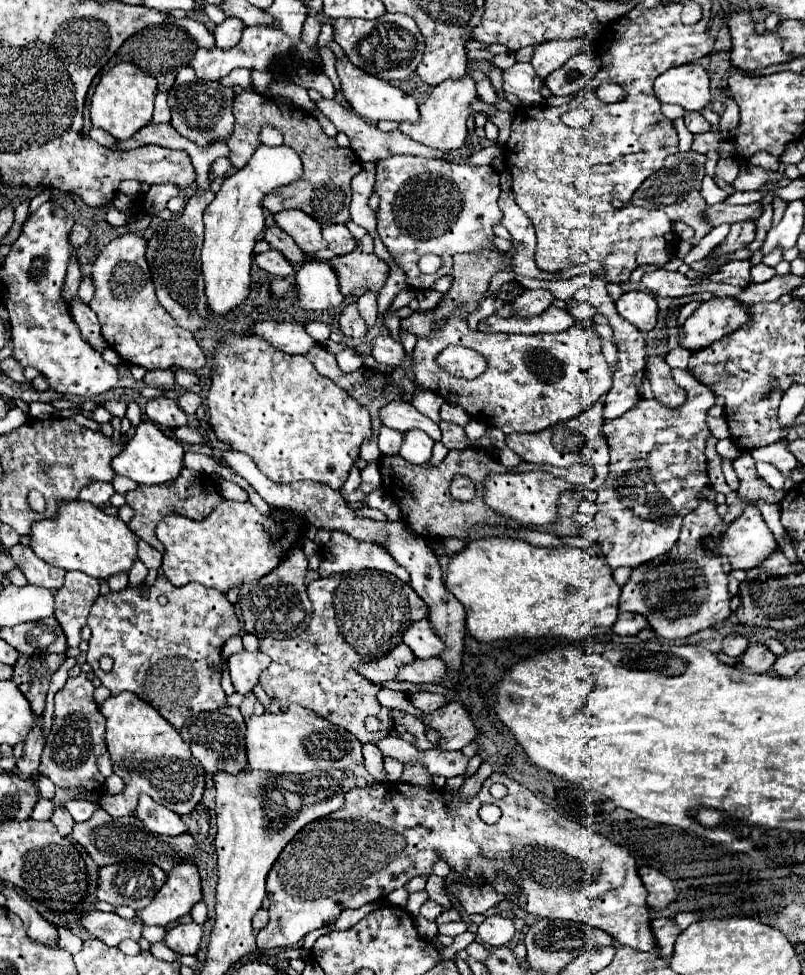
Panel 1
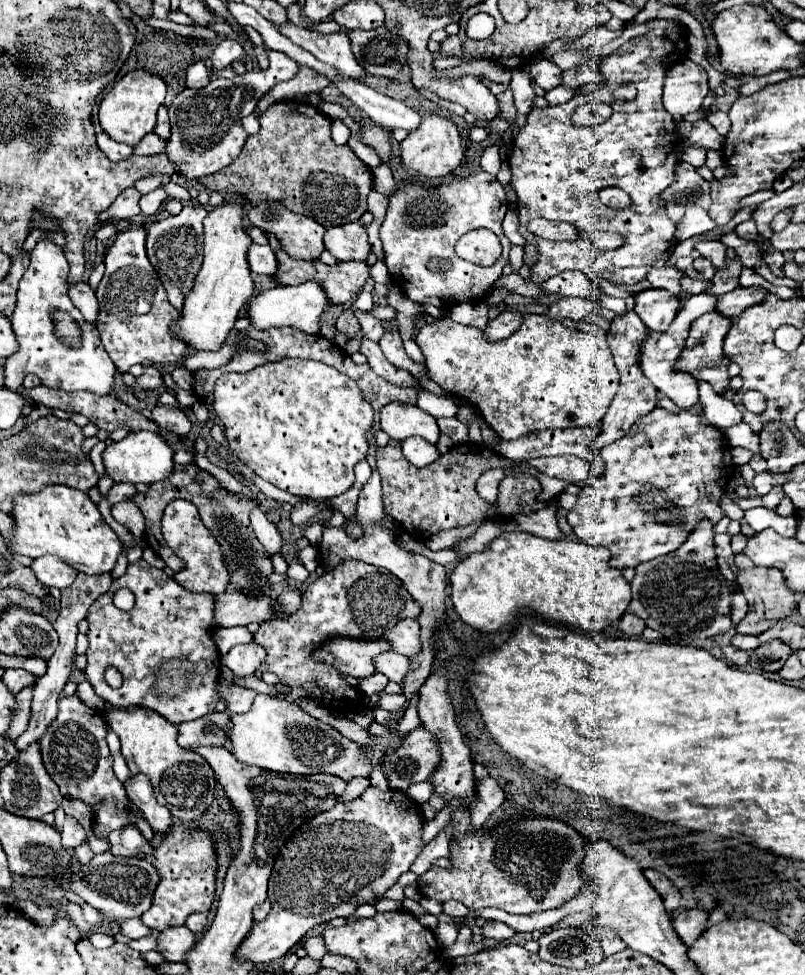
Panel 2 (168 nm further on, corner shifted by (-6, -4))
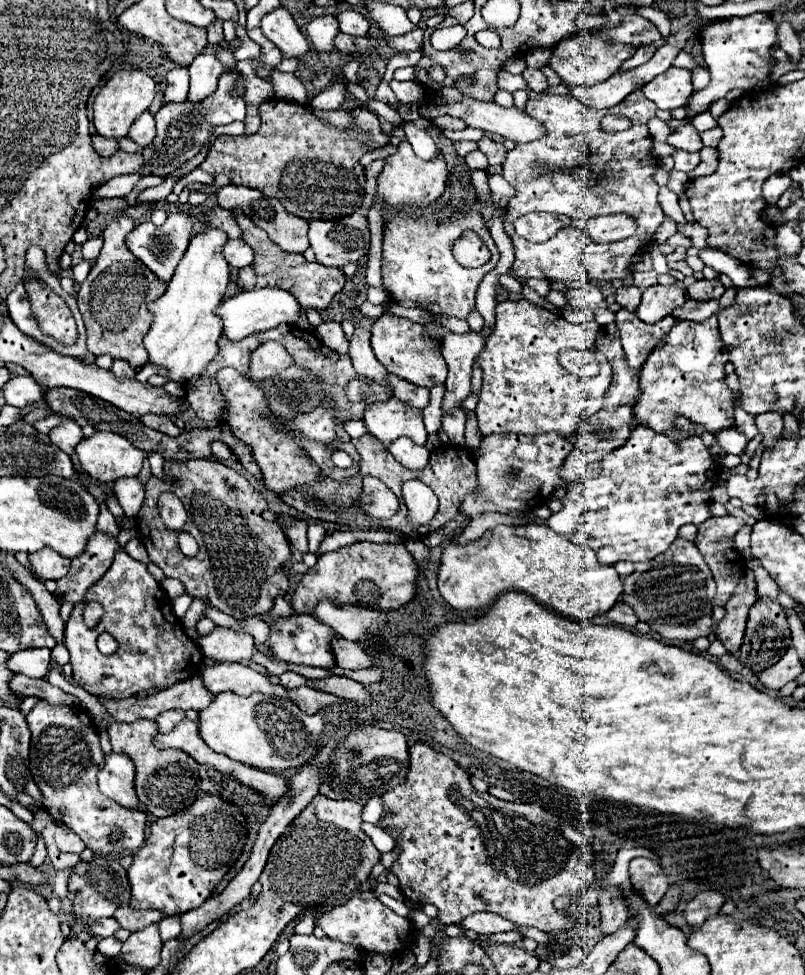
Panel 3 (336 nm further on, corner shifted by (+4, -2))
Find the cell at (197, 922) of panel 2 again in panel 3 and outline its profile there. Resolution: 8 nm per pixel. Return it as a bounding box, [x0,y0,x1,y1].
[158,916,180,942]

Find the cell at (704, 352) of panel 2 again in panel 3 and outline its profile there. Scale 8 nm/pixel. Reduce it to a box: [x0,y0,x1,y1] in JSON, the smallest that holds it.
[634,316,734,440]

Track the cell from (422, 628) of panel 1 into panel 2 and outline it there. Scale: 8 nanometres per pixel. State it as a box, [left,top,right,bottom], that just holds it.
[384,620,422,658]

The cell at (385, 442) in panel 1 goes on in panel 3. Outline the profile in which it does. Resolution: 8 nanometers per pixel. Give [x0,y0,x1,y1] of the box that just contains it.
[344,420,368,438]

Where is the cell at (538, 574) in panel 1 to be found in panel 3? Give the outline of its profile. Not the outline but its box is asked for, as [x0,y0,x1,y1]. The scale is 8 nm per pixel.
[438,524,622,620]

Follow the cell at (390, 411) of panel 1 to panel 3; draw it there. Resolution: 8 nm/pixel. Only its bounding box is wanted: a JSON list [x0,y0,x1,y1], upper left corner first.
[362,396,428,446]

